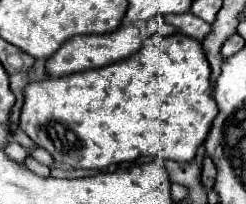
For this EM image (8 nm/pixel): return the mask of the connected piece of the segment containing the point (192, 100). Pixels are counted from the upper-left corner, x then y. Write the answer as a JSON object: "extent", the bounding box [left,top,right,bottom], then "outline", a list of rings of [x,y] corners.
{"extent":[20,34,218,170],"outline":[[[174,34],[174,36],[152,36],[134,56],[114,62],[110,66],[98,68],[98,70],[86,70],[86,72],[76,72],[76,74],[68,74],[68,76],[60,76],[60,78],[44,78],[38,82],[30,82],[24,88],[24,104],[20,108],[20,128],[32,138],[34,144],[46,148],[54,160],[64,162],[72,168],[86,168],[86,170],[102,170],[108,168],[110,164],[118,164],[118,162],[128,162],[128,160],[136,160],[139,156],[157,157],[163,160],[174,160],[174,162],[190,162],[196,156],[198,146],[206,140],[212,120],[218,114],[218,104],[212,98],[212,84],[210,84],[210,64],[202,52],[202,44],[190,36],[182,36],[182,34]]]}

